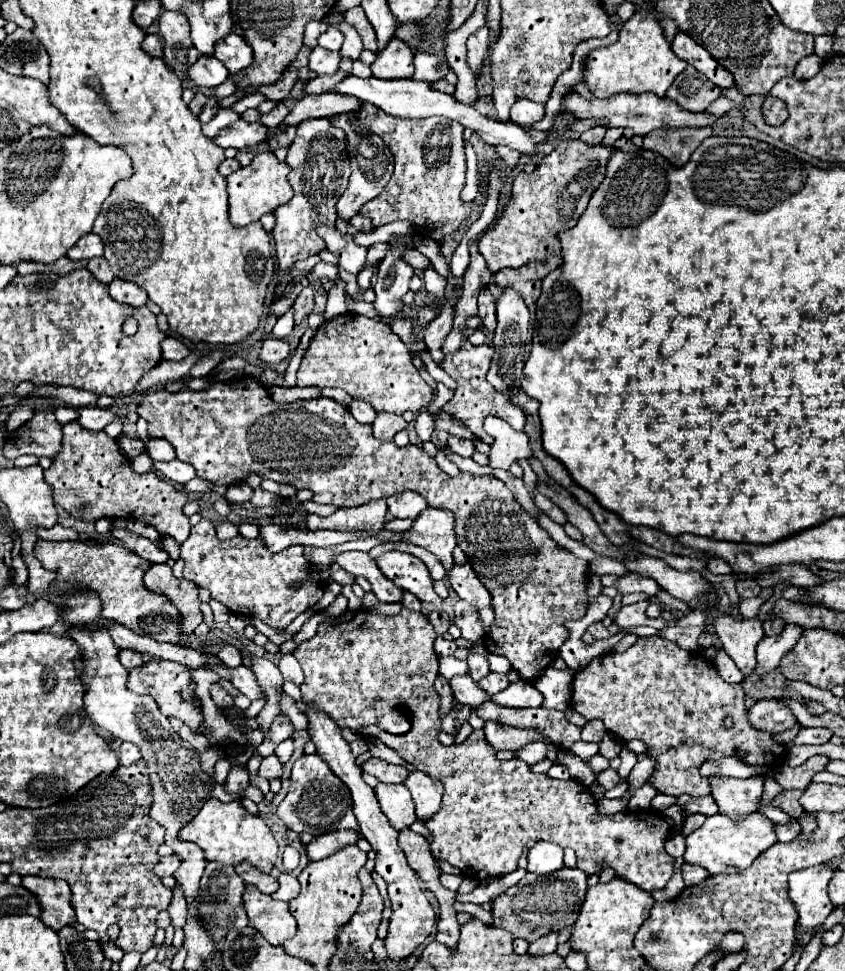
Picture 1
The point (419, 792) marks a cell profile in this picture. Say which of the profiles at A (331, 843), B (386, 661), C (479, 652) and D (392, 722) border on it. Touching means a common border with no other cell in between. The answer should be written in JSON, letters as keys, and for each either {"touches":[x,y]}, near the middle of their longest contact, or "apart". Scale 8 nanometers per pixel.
{"A":"apart","B":{"touches":[439,782]},"C":"apart","D":"apart"}

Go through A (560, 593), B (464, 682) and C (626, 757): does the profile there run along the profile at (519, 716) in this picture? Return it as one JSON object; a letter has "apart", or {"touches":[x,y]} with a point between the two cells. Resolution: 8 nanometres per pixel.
{"A":"apart","B":{"touches":[482,703]},"C":"apart"}

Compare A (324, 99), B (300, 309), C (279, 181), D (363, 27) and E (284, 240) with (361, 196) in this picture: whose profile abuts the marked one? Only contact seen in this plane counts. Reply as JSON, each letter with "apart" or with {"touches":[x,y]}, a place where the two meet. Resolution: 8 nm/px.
{"A":{"touches":[342,113]},"B":"apart","C":"apart","D":"apart","E":{"touches":[348,164]}}

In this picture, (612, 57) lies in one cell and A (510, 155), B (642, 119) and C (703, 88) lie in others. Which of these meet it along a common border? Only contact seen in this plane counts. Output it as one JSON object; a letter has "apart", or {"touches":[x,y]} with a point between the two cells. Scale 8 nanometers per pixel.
{"A":"apart","B":{"touches":[631,92]},"C":{"touches":[674,80]}}

